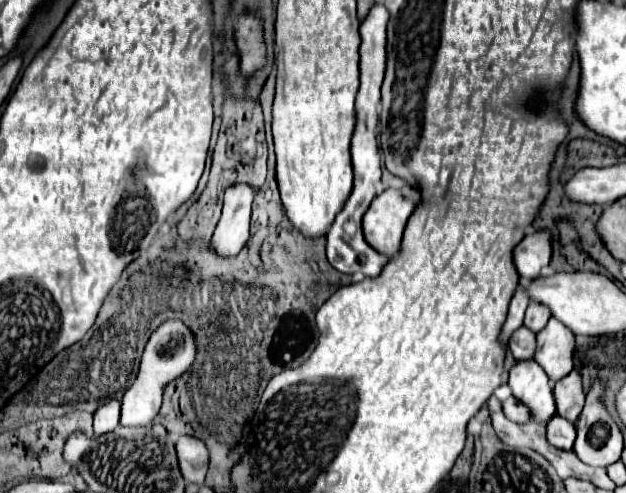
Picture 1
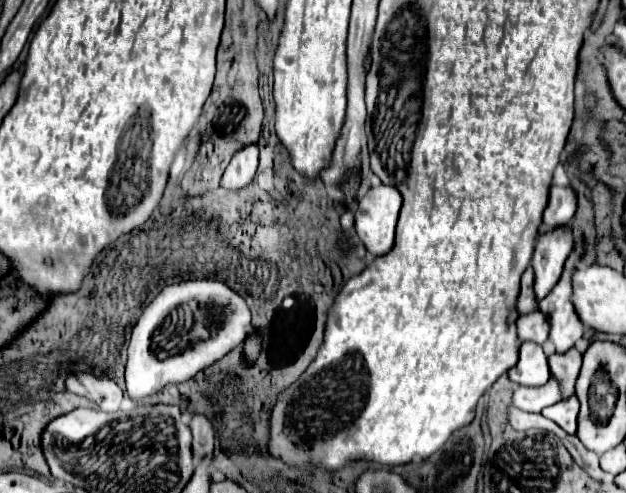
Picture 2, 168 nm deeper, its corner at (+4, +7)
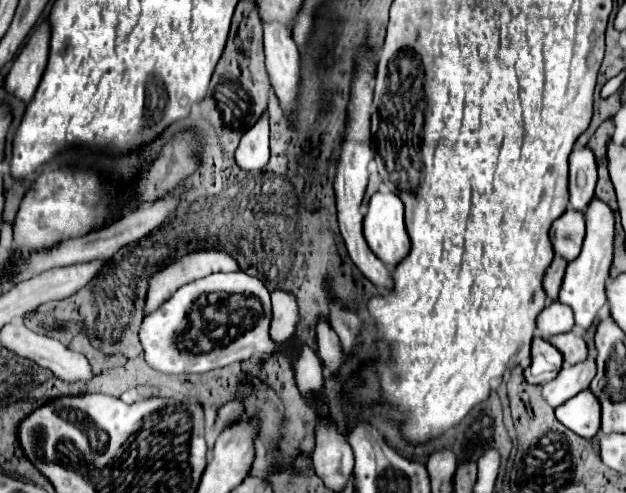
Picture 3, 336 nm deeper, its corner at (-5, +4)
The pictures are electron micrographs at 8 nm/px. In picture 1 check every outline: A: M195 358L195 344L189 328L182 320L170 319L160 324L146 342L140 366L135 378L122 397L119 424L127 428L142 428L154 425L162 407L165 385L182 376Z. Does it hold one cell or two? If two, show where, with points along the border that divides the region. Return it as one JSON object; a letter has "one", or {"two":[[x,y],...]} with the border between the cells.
{"A":"one"}

